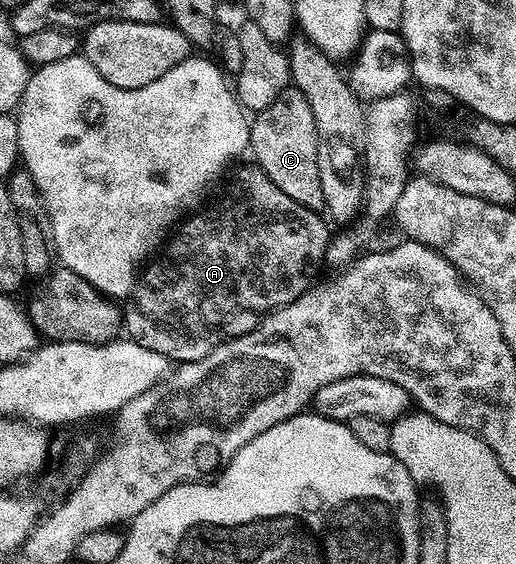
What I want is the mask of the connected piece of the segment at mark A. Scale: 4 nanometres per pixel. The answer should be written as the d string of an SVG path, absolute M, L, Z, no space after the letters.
M256 165L243 168L234 177L233 184L226 189L225 196L214 207L208 207L206 206L204 209L190 214L176 228L172 238L164 244L163 250L160 252L160 255L162 254L161 259L154 258L140 272L137 286L133 288L131 296L133 304L127 309L124 308L123 311L123 331L130 340L138 343L143 349L151 349L155 353L163 353L163 357L167 357L170 361L176 361L178 364L199 361L203 357L207 357L221 343L228 343L232 339L238 339L247 333L251 333L256 329L259 320L268 315L269 312L276 311L279 307L286 307L288 303L294 303L297 298L306 294L310 290L309 258L313 258L317 263L324 264L331 242L330 224L324 218L321 220L322 216L318 212L299 205L299 201L291 201L291 197L287 197L287 193L283 193L283 189L279 189L279 185L275 185L275 181L271 181L271 177L267 177L267 173L263 173L260 167Z

